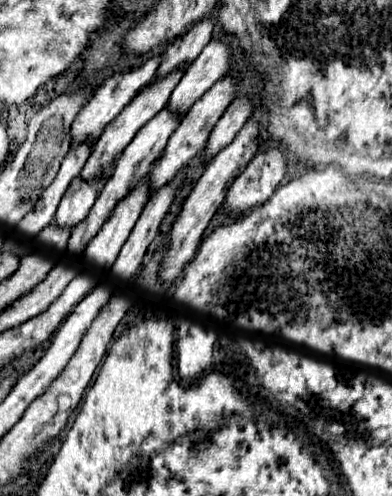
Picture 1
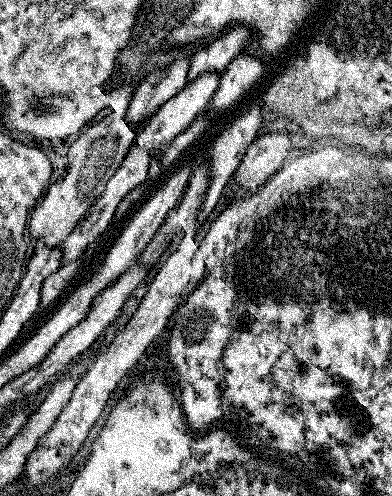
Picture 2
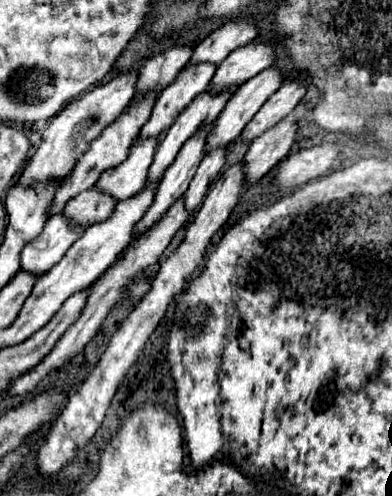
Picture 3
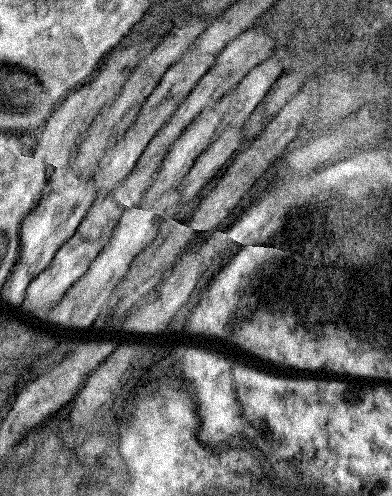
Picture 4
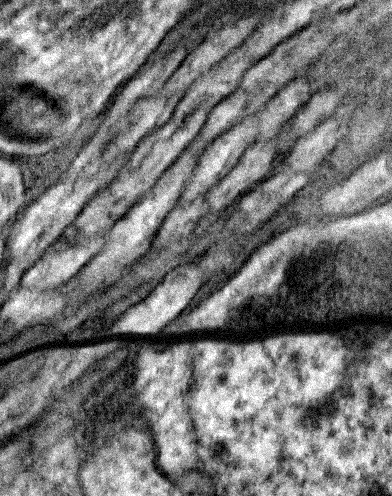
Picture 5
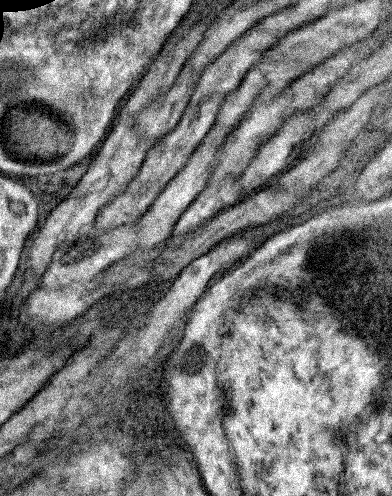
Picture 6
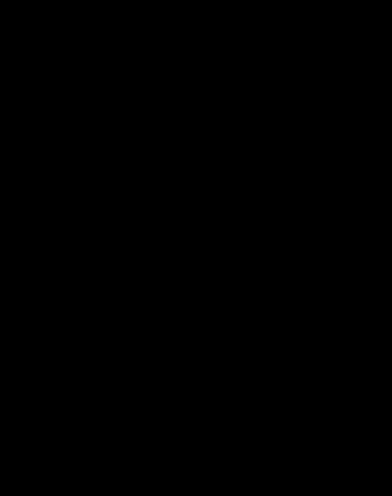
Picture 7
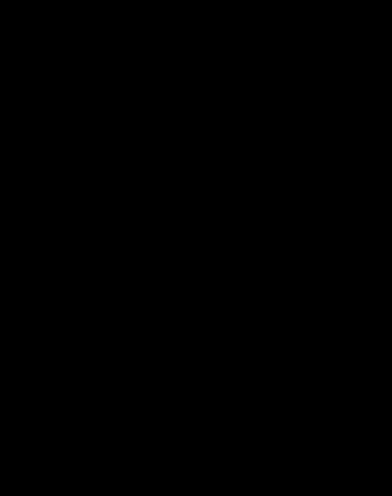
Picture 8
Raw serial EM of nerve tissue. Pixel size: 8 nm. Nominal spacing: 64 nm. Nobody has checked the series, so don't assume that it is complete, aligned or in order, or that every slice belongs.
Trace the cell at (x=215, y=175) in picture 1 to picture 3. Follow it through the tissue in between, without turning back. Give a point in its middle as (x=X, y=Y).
(x=269, y=150)

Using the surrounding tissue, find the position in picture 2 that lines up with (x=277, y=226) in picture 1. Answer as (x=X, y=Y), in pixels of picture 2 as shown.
(x=275, y=218)

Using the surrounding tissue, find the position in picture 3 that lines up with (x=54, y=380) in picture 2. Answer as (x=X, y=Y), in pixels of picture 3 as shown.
(x=57, y=384)

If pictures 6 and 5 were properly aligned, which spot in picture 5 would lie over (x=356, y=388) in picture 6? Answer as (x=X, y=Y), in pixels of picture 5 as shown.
(x=323, y=370)

